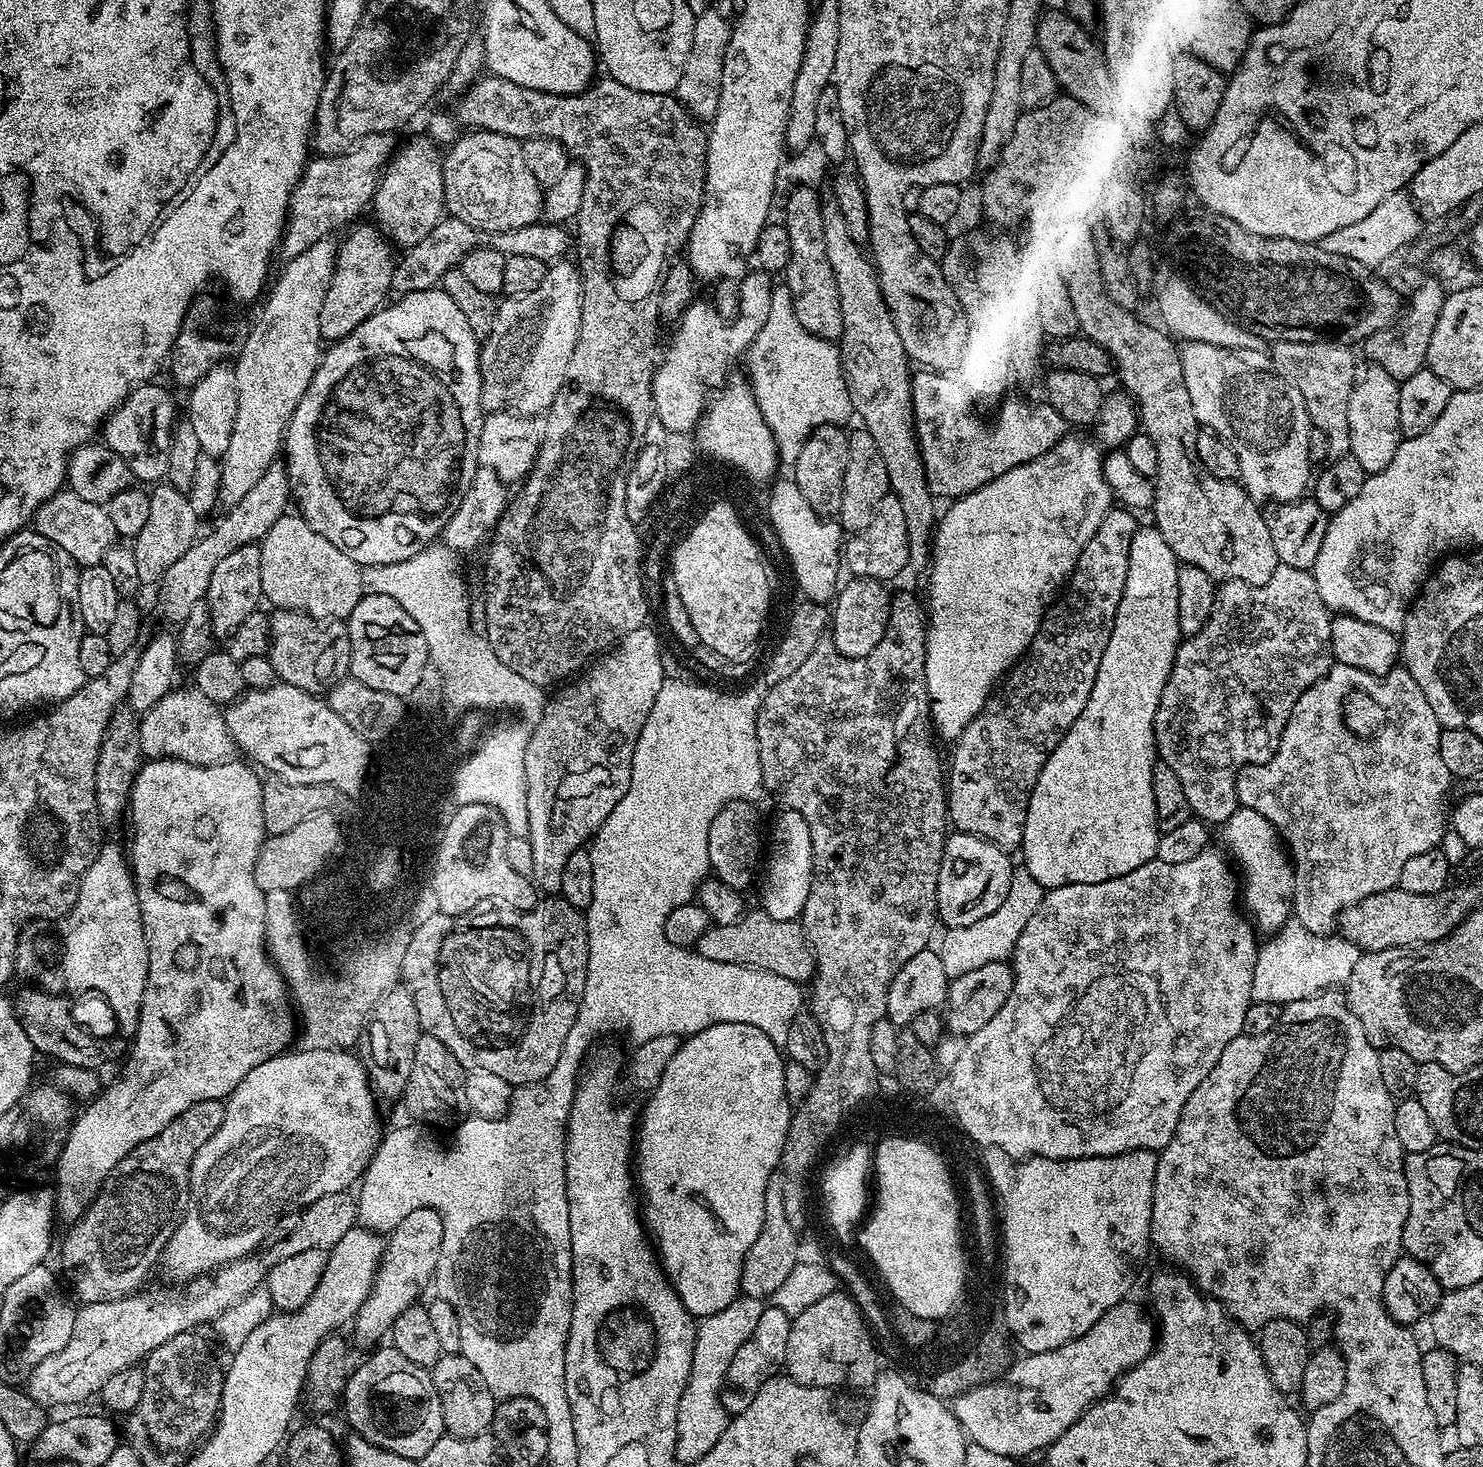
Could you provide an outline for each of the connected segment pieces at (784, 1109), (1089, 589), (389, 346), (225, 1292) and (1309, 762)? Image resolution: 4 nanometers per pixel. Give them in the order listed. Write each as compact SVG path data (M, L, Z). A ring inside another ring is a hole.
M726 1022L715 1024L706 1030L696 1032L681 1043L680 1049L670 1058L662 1078L656 1088L651 1089L648 1105L644 1108L644 1125L639 1125L638 1139L634 1144L634 1172L638 1177L638 1188L642 1193L642 1216L647 1227L656 1235L660 1243L658 1259L668 1277L669 1284L678 1294L682 1306L693 1318L703 1318L718 1310L726 1310L740 1292L742 1266L750 1246L754 1246L754 1238L758 1238L758 1230L762 1230L764 1217L764 1199L766 1198L766 1182L770 1174L780 1167L780 1155L786 1142L788 1127L792 1121L793 1105L789 1103L786 1094L786 1065L782 1055L781 1045L770 1042L758 1026L750 1026L742 1022Z
M1123 506L1113 507L1106 514L1094 538L1086 542L1076 570L1067 581L1066 591L1045 611L1040 633L1016 661L1015 668L1007 673L1003 683L988 697L983 710L954 742L953 748L956 749L952 752L952 772L950 768L946 776L946 791L948 818L955 831L977 836L1005 850L1019 849L1023 845L1028 803L1038 782L1038 774L1042 774L1042 766L1049 754L1056 749L1058 742L1062 742L1070 726L1074 726L1078 714L1082 714L1090 690L1094 690L1100 659L1106 654L1106 642L1110 642L1114 630L1118 602L1126 586L1130 544L1134 542L1138 527L1138 521L1132 516L1135 515Z
M434 287L392 301L392 305L389 303L366 318L358 330L346 334L346 338L329 343L323 349L314 378L310 378L306 394L302 394L294 414L288 420L288 431L284 433L282 445L290 496L295 507L296 504L300 507L297 508L299 515L314 530L318 530L326 542L334 542L342 554L354 558L354 562L361 566L406 562L406 558L414 558L423 552L435 541L432 540L435 536L437 539L443 533L446 522L450 522L454 510L458 510L458 504L480 464L480 427L484 425L486 415L485 409L480 407L480 344L474 330L470 330L466 323L462 310L454 306L454 298L439 287Z
M343 1191L318 1198L318 1202L309 1204L299 1213L299 1226L290 1235L280 1236L277 1239L277 1244L265 1256L249 1254L240 1260L225 1264L223 1268L216 1269L211 1275L205 1274L196 1277L186 1287L183 1287L186 1289L181 1293L168 1292L165 1296L133 1294L124 1296L121 1300L107 1300L97 1304L81 1303L76 1308L74 1330L70 1334L70 1342L66 1346L62 1346L62 1350L50 1354L50 1358L42 1358L42 1362L38 1362L38 1366L34 1366L34 1370L29 1374L26 1390L30 1394L30 1398L34 1398L34 1402L38 1402L46 1410L60 1408L63 1404L80 1404L83 1400L90 1399L91 1396L93 1399L99 1393L102 1382L106 1382L106 1378L110 1378L110 1374L118 1374L118 1370L137 1367L156 1347L169 1341L176 1334L199 1329L199 1324L211 1325L227 1308L234 1307L255 1288L261 1287L265 1283L269 1268L282 1258L290 1258L291 1255L302 1254L306 1250L318 1250L319 1248L330 1250L351 1228L357 1227L358 1224L357 1201L353 1197L351 1200L348 1195L347 1191Z
M1333 663L1332 669L1326 673L1314 686L1305 690L1302 698L1298 698L1298 702L1294 706L1294 710L1290 714L1290 718L1284 727L1284 733L1280 739L1278 750L1265 762L1265 764L1245 764L1235 773L1236 778L1236 798L1243 807L1258 810L1258 814L1262 814L1262 818L1266 818L1272 825L1280 831L1280 839L1284 841L1292 861L1292 867L1296 870L1294 878L1294 894L1292 895L1292 910L1294 919L1302 922L1302 926L1306 926L1308 932L1313 932L1319 936L1327 936L1335 933L1338 928L1338 917L1341 912L1345 912L1350 906L1354 906L1358 902L1362 902L1364 898L1370 898L1370 894L1378 894L1385 892L1391 888L1397 887L1400 883L1400 875L1402 874L1402 866L1406 866L1406 861L1414 858L1414 854L1426 854L1426 850L1431 848L1439 848L1445 832L1450 828L1450 808L1444 805L1444 799L1448 796L1448 787L1454 784L1454 778L1446 770L1446 765L1442 763L1442 754L1438 754L1438 742L1440 741L1440 723L1434 714L1434 710L1430 710L1430 702L1426 702L1426 694L1422 694L1422 686L1418 686L1418 682L1414 682L1414 678L1409 674L1407 667L1397 666L1385 676L1375 676L1366 670L1358 670L1354 666L1346 666L1345 664ZM1366 684L1370 686L1378 686L1384 692L1384 698L1388 702L1396 702L1402 708L1410 708L1410 716L1400 718L1388 732L1388 736L1384 736L1376 748L1372 748L1370 744L1360 744L1358 740L1350 738L1348 732L1342 726L1352 726L1350 724L1350 702L1358 696L1366 698L1368 702L1374 704L1376 698L1370 700L1370 688L1366 688Z

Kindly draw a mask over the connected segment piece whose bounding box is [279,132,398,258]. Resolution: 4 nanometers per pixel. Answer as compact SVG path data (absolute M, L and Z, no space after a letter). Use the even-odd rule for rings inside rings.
M390 132L368 134L348 152L332 156L319 155L305 165L288 203L288 219L279 246L279 251L285 252L285 257L302 254L302 250L314 246L314 242L329 239L335 228L348 223L351 225L357 219L355 216L360 210L371 203L376 185L383 176L384 166L397 151L396 138Z

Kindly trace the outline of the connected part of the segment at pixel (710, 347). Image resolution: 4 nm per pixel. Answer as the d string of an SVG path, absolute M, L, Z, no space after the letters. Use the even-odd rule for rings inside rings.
M752 270L739 281L740 313L733 318L732 325L728 325L720 317L719 310L711 308L703 298L693 302L675 321L672 341L669 342L664 357L661 360L659 357L652 374L655 417L669 433L691 433L699 424L709 403L710 393L725 383L729 375L728 367L745 355L758 330L762 330L770 311L774 287L772 280L769 273Z

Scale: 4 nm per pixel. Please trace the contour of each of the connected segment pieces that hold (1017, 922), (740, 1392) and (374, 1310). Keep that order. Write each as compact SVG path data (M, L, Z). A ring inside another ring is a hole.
M1017 867L1010 878L1010 890L1006 890L1006 898L1002 898L1002 906L998 906L994 914L986 914L982 922L949 928L943 933L944 941L938 945L938 951L946 974L955 978L970 974L970 970L978 970L978 966L986 966L986 962L1007 961L1016 948L1022 930L1026 930L1026 922L1034 918L1034 910L1038 910L1043 902L1045 891L1027 868Z
M765 1307L762 1318L758 1318L758 1326L754 1326L754 1334L742 1342L738 1354L730 1361L730 1370L726 1370L724 1388L720 1392L722 1406L729 1417L742 1414L750 1402L758 1395L758 1390L771 1376L777 1375L785 1367L786 1342L790 1342L790 1326L792 1316L784 1313L780 1308Z
M425 1206L422 1210L411 1211L396 1229L387 1233L380 1269L372 1284L372 1293L362 1302L354 1321L356 1340L362 1347L372 1350L389 1335L402 1310L411 1308L421 1299L424 1287L429 1287L436 1274L436 1263L440 1257L442 1242L442 1218L438 1210ZM380 1340L380 1341L379 1341Z

